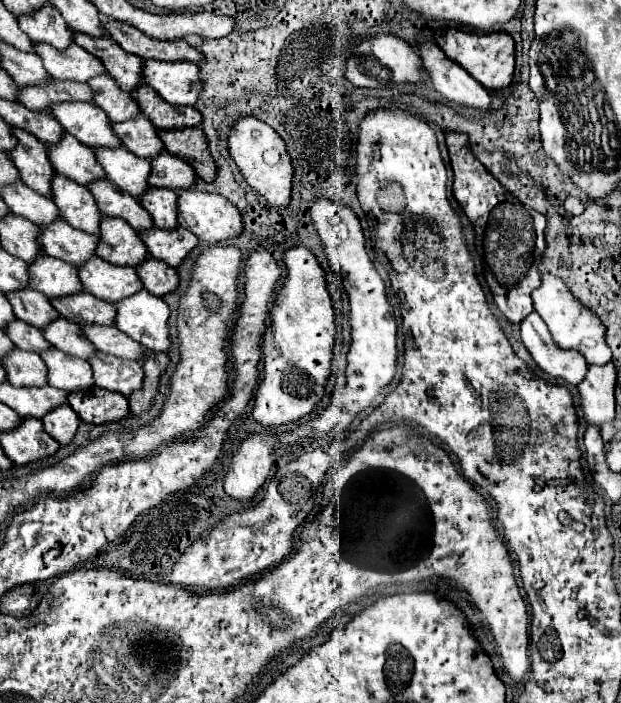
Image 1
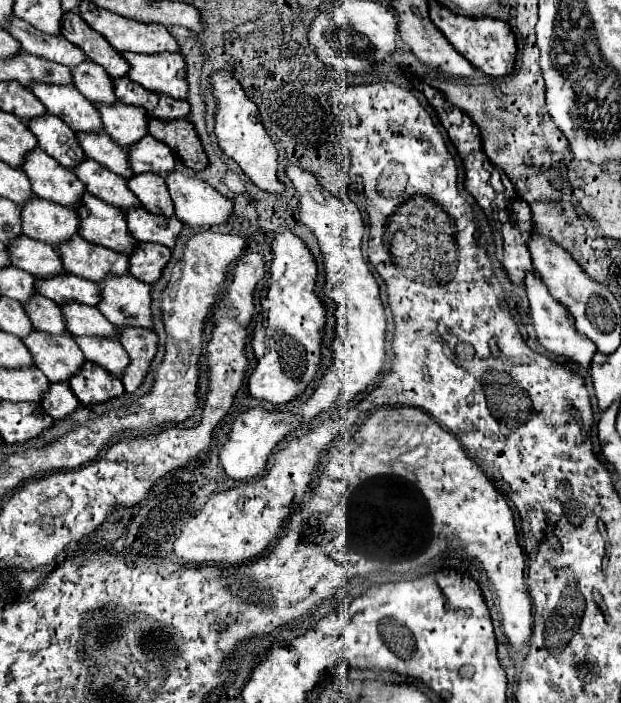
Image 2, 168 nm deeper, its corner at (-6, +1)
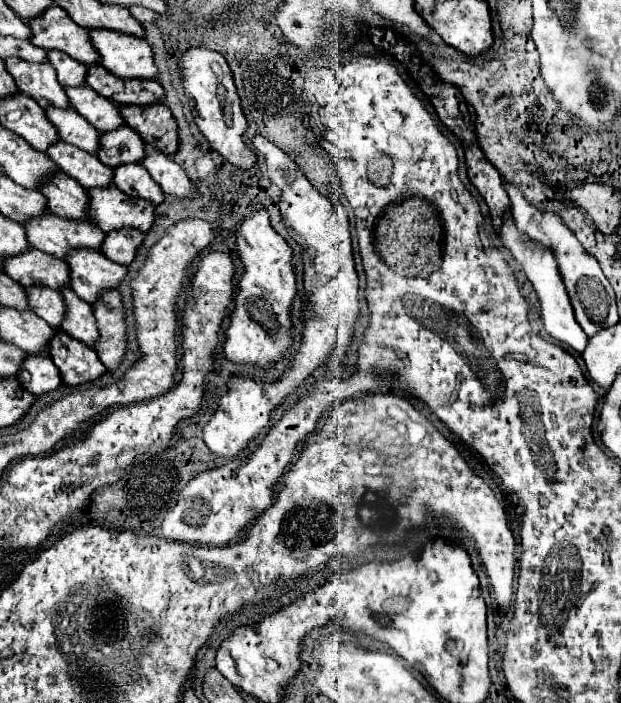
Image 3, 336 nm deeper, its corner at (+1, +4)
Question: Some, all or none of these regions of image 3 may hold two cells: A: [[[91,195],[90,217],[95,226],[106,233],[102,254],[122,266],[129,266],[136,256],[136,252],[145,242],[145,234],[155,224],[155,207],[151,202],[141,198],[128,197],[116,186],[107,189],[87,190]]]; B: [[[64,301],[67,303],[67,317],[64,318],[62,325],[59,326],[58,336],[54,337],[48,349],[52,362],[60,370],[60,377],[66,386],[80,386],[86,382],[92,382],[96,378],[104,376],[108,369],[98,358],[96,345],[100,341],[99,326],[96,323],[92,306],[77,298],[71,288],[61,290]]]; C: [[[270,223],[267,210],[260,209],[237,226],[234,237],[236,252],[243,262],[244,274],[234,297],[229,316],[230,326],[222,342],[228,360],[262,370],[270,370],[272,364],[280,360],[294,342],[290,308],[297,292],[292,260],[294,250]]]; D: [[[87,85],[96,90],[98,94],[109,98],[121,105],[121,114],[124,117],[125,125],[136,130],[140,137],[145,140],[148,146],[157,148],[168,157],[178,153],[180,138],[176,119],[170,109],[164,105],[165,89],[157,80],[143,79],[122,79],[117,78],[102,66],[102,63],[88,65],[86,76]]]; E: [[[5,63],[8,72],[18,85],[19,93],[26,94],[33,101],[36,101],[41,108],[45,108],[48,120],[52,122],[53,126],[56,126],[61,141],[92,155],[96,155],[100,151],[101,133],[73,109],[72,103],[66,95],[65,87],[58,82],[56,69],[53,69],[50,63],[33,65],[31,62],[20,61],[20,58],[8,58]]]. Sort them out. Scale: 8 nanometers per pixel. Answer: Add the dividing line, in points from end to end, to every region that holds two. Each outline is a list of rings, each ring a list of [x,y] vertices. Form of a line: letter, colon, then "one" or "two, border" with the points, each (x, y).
A: two, border (106, 233), (114, 229), (133, 228), (138, 229), (144, 234)
B: two, border (59, 329), (82, 344), (94, 349)
C: one
D: two, border (162, 103), (141, 105), (121, 105)
E: two, border (45, 109), (48, 106), (72, 109)

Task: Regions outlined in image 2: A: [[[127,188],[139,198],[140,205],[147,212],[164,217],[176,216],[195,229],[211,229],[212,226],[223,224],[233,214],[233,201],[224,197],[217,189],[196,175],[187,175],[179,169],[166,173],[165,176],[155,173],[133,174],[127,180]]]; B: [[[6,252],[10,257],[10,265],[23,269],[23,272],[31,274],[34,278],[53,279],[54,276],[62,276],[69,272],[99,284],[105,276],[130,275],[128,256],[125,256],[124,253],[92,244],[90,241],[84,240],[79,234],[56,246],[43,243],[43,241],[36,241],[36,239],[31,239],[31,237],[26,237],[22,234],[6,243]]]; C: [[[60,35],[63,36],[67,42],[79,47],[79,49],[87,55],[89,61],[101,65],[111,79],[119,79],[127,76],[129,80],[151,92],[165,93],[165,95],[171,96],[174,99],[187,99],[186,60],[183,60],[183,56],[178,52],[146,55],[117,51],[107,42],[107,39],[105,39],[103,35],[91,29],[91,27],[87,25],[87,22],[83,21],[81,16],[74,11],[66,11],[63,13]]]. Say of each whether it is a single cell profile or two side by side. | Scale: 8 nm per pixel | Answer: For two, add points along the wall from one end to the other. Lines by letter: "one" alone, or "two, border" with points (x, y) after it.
A: two, border (164, 176), (164, 183), (173, 204), (174, 215)
B: two, border (56, 246), (55, 249), (61, 259), (62, 267), (66, 271)
C: two, border (121, 52), (120, 54), (128, 63), (126, 75)

